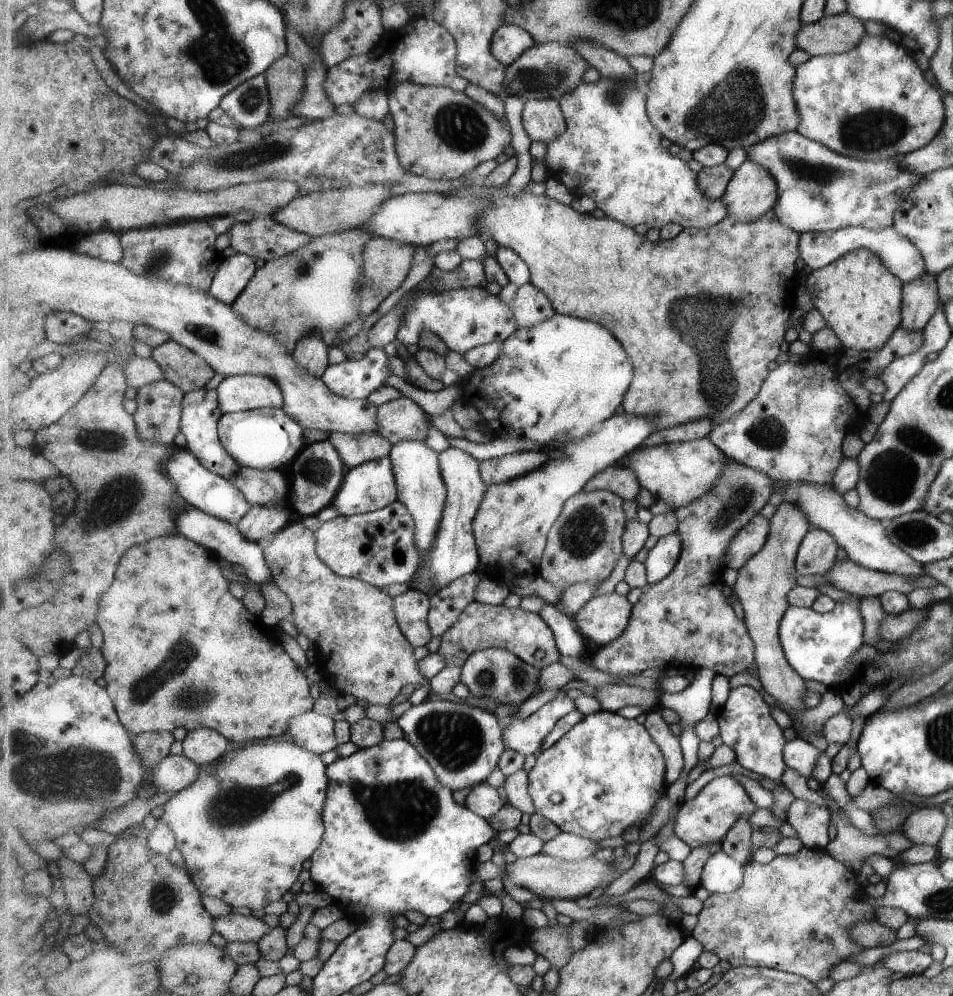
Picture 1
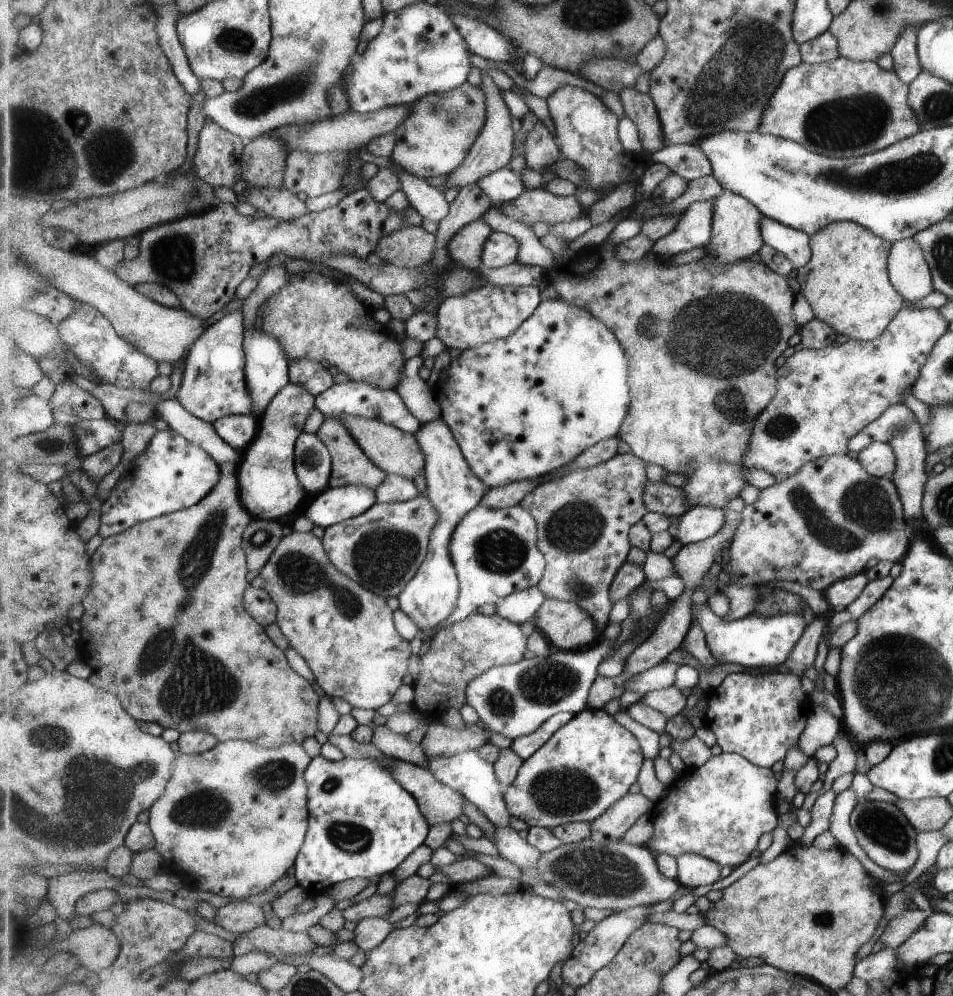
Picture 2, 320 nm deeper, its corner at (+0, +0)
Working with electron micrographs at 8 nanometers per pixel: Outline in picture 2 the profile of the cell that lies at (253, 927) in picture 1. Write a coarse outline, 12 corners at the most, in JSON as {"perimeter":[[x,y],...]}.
{"perimeter":[[266,924],[239,934],[236,957],[261,952],[303,955],[317,944],[307,932]]}

